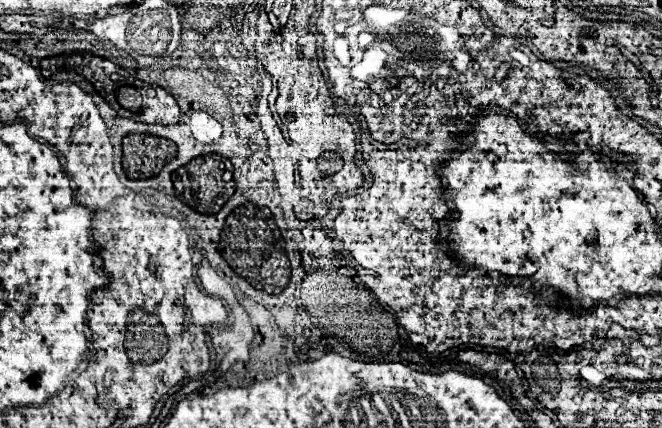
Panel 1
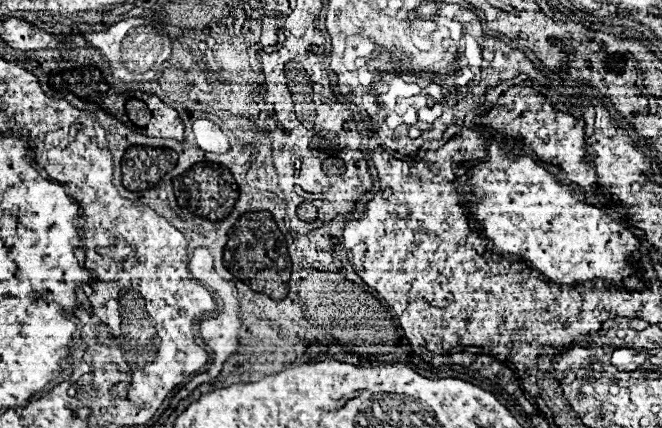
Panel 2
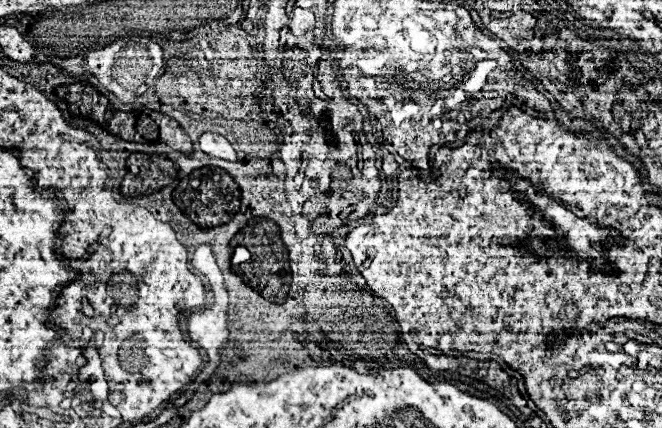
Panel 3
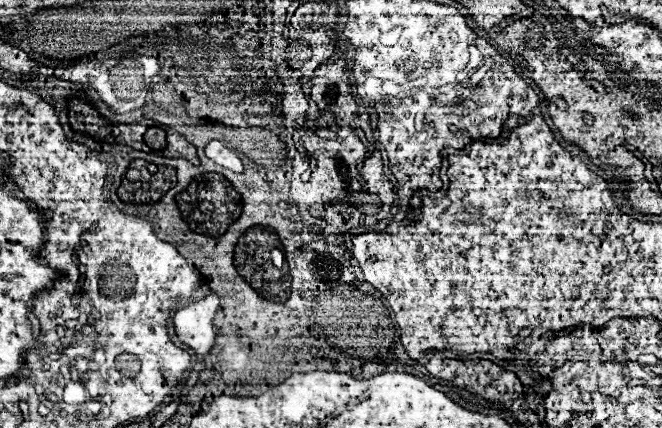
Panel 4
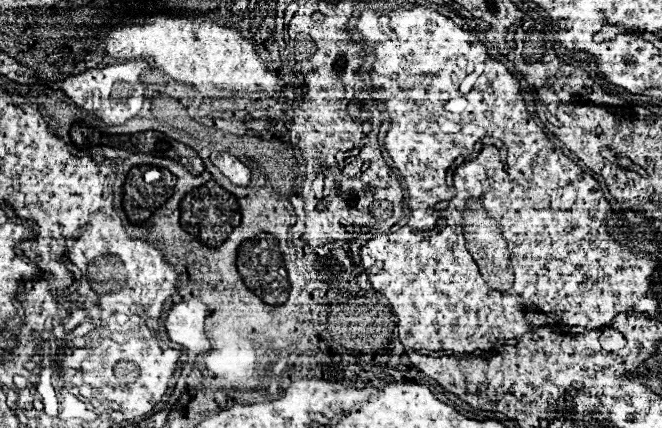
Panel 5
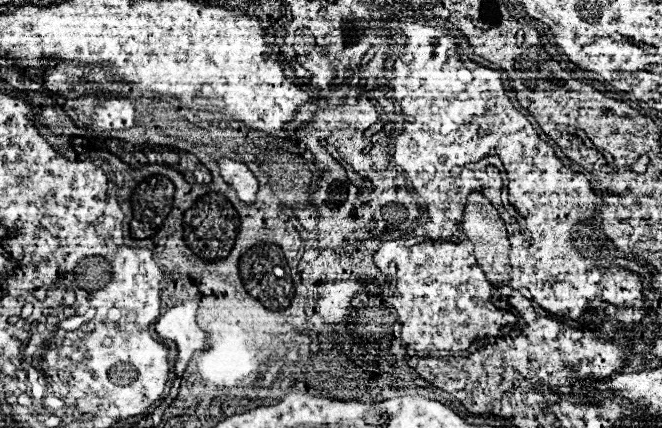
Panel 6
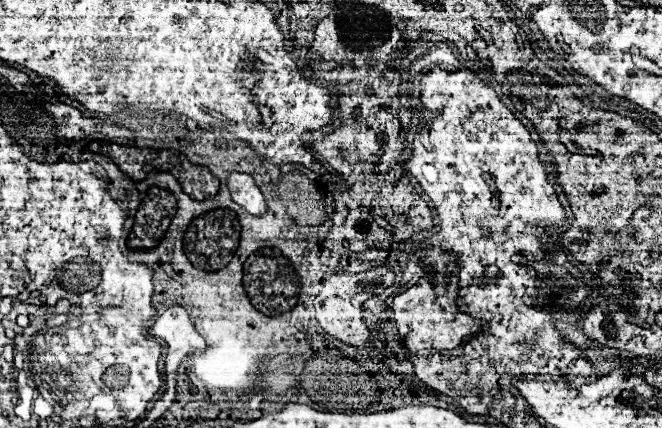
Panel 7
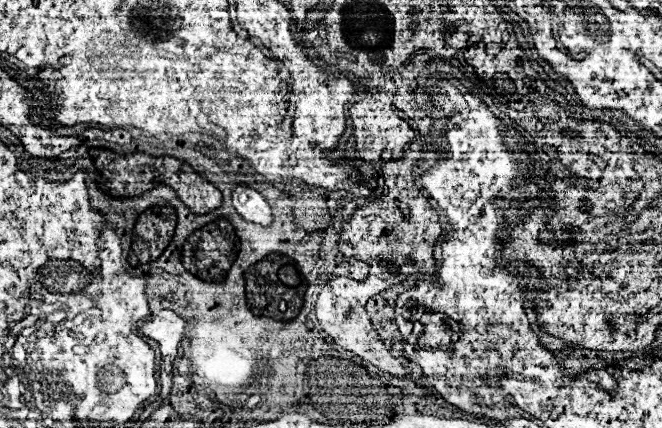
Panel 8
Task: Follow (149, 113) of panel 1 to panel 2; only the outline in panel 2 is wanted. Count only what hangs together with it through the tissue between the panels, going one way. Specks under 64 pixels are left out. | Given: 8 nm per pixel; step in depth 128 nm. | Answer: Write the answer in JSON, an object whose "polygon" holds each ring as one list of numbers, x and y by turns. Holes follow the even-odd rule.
{"polygon":[[142,92,142,102,146,102,152,112,152,120,144,128,146,136,172,138,172,140,184,142,184,124,178,118,178,112,174,108,160,102,160,98,156,98,152,94,144,94,144,92]]}

